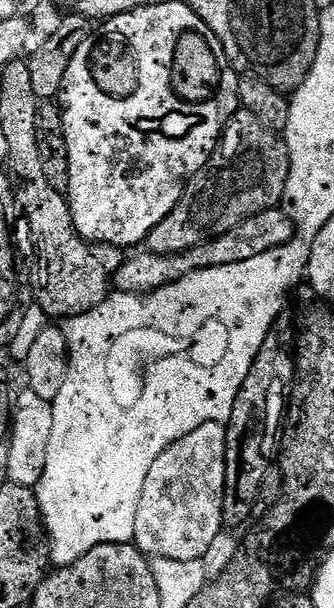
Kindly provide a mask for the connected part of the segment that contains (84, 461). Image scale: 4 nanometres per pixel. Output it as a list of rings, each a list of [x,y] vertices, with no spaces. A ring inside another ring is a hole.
[[[289,242],[283,247],[273,249],[269,253],[261,253],[261,257],[253,257],[249,261],[237,261],[233,265],[221,265],[220,267],[206,267],[200,271],[194,271],[178,279],[176,283],[165,285],[161,289],[150,292],[144,296],[130,295],[124,291],[115,291],[108,294],[97,309],[89,309],[89,313],[81,313],[66,320],[61,329],[67,338],[67,347],[71,350],[71,364],[69,373],[65,377],[65,385],[61,385],[61,393],[51,403],[53,409],[53,433],[49,436],[49,453],[45,461],[45,473],[41,481],[33,490],[39,508],[43,514],[43,523],[47,526],[47,538],[51,540],[51,561],[56,568],[73,565],[85,553],[97,549],[97,545],[109,545],[110,543],[130,543],[135,537],[137,525],[137,503],[141,501],[141,491],[145,489],[145,477],[149,477],[149,469],[153,469],[153,463],[169,445],[173,445],[181,437],[193,433],[206,423],[230,423],[233,405],[237,401],[237,393],[249,377],[249,369],[253,369],[253,361],[261,349],[261,337],[266,337],[274,327],[277,317],[284,314],[287,303],[287,294],[301,283],[301,275],[295,272],[295,246]],[[213,315],[219,315],[221,323],[221,337],[231,337],[231,325],[233,325],[233,337],[235,337],[235,361],[231,357],[229,361],[229,381],[225,377],[223,369],[219,373],[219,381],[191,381],[187,375],[161,375],[153,373],[151,387],[145,393],[147,397],[139,397],[135,401],[135,407],[125,407],[125,401],[119,401],[117,397],[109,397],[109,385],[103,377],[103,371],[109,371],[109,355],[111,345],[117,341],[119,335],[125,333],[125,329],[141,329],[141,331],[155,331],[161,333],[163,339],[169,337],[169,331],[173,331],[175,323],[179,329],[189,331],[189,325],[201,325],[209,321]],[[169,381],[169,393],[177,395],[177,407],[171,407],[169,411],[161,407],[151,407],[155,401],[163,401],[163,397],[155,397],[155,383],[167,383]]]

